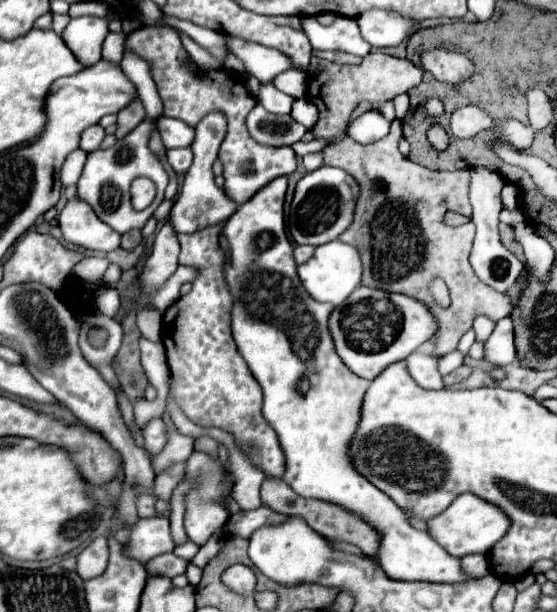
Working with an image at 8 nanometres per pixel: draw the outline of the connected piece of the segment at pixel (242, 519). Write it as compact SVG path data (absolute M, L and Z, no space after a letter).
M265 506L257 508L257 510L249 510L249 512L237 512L231 516L231 520L227 522L227 534L239 534L243 538L249 538L259 526L265 524L283 524L285 518L283 514L277 514Z

